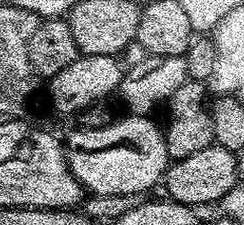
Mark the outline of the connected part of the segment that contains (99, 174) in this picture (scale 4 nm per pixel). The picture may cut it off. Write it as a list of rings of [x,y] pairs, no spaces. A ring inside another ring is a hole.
[[[128,113],[125,116],[103,127],[81,126],[80,131],[66,139],[68,164],[76,179],[93,196],[118,193],[143,196],[148,193],[144,191],[163,180],[168,169],[170,160],[161,124],[146,115]]]

